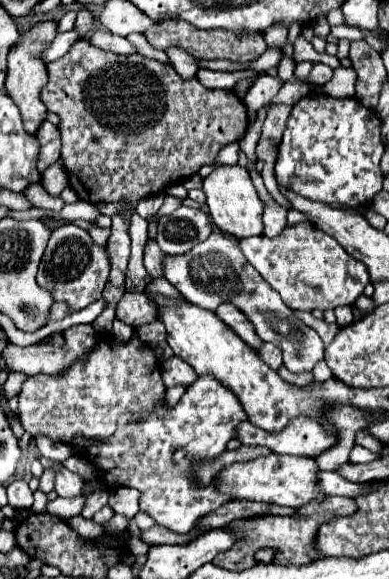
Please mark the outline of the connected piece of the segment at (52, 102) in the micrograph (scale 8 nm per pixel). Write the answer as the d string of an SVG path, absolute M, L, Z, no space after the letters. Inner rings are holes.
M78 40L78 42L72 44L72 48L62 58L50 62L46 66L46 70L48 70L48 84L40 92L40 100L44 102L44 106L50 112L54 112L54 114L60 116L62 160L64 160L64 166L68 170L68 176L70 176L70 186L76 190L76 194L80 196L80 200L90 202L90 204L126 200L132 206L136 206L138 200L148 198L148 196L154 196L154 194L166 190L168 184L178 184L184 178L196 174L202 166L212 164L216 160L216 154L220 152L220 148L224 148L230 142L236 142L246 132L246 128L248 128L248 112L246 112L246 106L242 104L242 100L232 90L206 90L196 78L182 80L170 64L162 64L162 62L144 58L140 54L134 54L134 56L110 54L106 50L100 50L100 48L92 46L88 40Z

